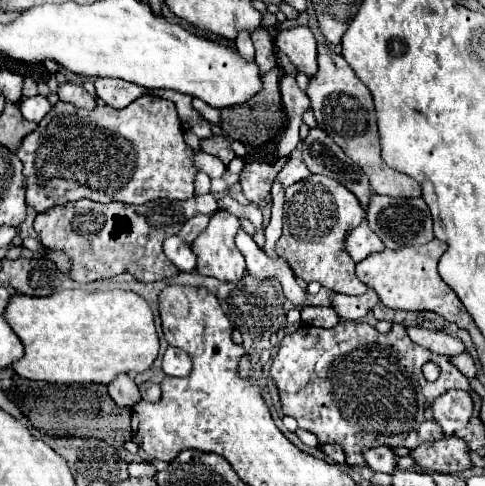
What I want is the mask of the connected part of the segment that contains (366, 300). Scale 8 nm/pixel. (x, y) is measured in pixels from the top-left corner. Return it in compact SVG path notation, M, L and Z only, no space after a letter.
M368 290L362 296L344 296L344 294L336 294L336 292L330 294L330 306L336 310L336 314L342 320L352 320L352 322L366 316L378 302L380 300L374 290Z

